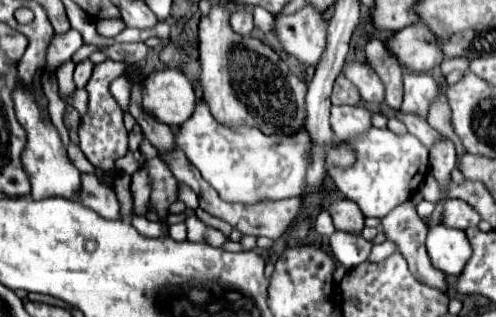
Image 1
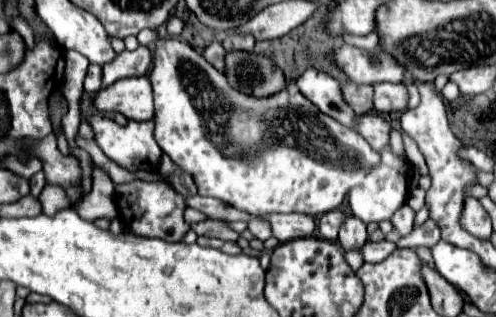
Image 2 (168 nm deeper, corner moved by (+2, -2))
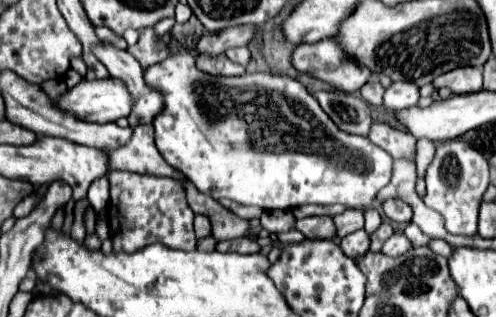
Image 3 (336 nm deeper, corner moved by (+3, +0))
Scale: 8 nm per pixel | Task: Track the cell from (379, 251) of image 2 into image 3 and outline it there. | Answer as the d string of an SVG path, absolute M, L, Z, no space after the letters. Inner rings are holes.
M394 233L394 235L384 243L382 253L390 255L390 257L400 257L400 255L404 255L410 247L412 247L412 243L410 243L410 239L408 239L404 233Z

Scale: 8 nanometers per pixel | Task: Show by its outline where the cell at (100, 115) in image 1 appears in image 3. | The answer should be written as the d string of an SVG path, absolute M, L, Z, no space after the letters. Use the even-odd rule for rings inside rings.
M146 27L140 31L138 43L128 47L128 53L132 53L142 67L160 63L160 61L164 61L164 57L170 55L168 45L154 33L152 27Z

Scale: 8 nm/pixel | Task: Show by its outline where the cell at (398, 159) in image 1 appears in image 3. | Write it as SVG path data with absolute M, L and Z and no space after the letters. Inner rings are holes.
M366 209L364 211L364 217L366 217L366 231L372 235L378 227L380 227L380 223L382 223L382 217L380 217L380 213L376 211L376 209Z

